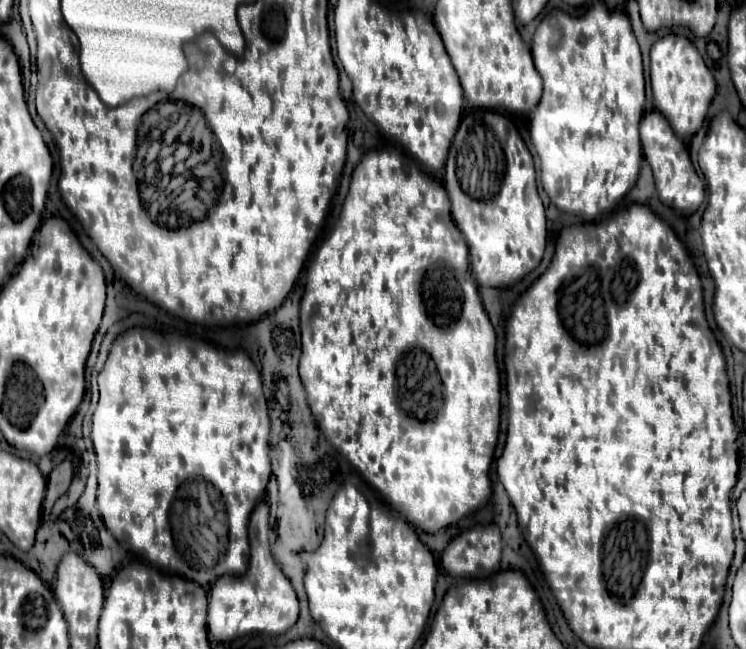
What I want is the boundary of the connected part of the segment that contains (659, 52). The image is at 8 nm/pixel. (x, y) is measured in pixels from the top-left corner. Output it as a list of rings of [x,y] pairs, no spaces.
[[[667,34],[651,46],[651,86],[655,108],[671,122],[679,138],[691,140],[701,128],[709,102],[715,96],[715,78],[689,38]]]

